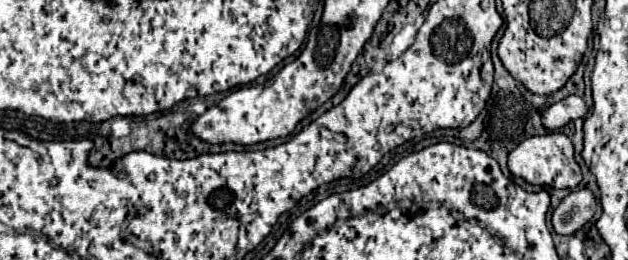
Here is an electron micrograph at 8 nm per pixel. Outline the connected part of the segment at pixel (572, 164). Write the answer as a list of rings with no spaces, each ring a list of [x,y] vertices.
[[[552,131],[542,137],[524,139],[510,155],[508,155],[508,169],[512,175],[522,177],[530,185],[548,185],[556,189],[574,189],[582,181],[580,165],[574,159],[574,145],[568,135]]]

